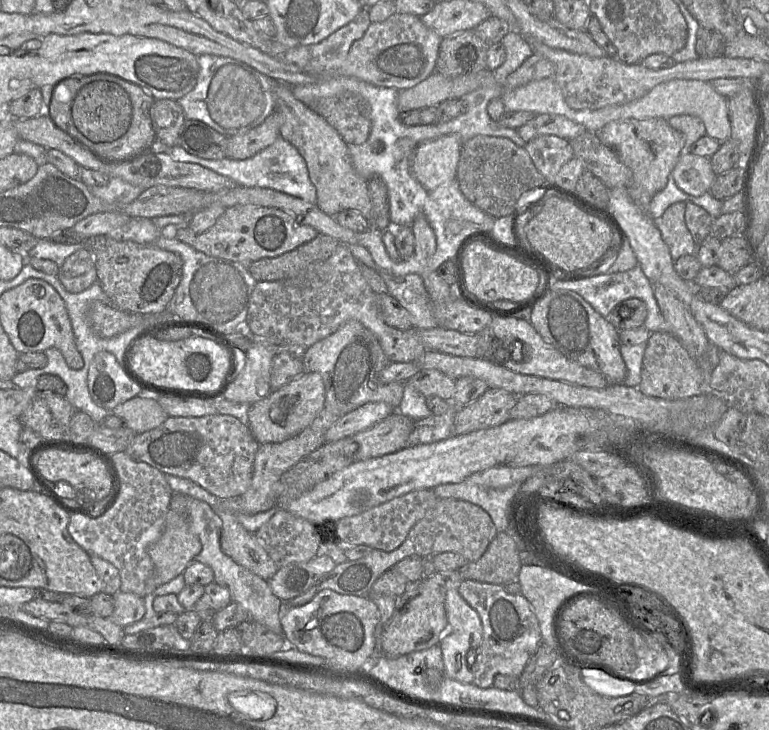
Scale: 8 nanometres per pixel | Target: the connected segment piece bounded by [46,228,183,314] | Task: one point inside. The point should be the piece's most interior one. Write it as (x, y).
(138, 278)

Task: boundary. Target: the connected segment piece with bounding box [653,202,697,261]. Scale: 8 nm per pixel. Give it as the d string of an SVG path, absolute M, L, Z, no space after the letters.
M685 202L674 203L660 217L653 220L674 261L684 255L696 254L697 249L686 227L685 204Z

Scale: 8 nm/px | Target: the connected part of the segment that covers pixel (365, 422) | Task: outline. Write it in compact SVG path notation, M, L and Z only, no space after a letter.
M369 402L341 416L326 431L324 443L352 437L392 415L394 410L385 402Z

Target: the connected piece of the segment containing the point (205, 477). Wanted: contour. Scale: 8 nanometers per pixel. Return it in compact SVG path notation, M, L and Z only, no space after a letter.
M226 414L168 417L160 426L137 434L125 452L164 474L191 480L220 498L242 496L250 486L260 443L249 426Z

